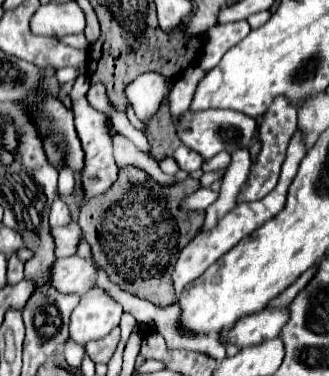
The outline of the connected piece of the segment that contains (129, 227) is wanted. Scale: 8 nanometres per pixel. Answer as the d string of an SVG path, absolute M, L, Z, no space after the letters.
M123 167L121 179L117 179L113 187L105 191L105 195L97 195L97 199L91 199L87 205L83 205L79 215L79 225L85 233L85 239L91 245L91 251L99 267L123 291L129 291L155 305L169 305L177 301L177 293L173 291L173 279L171 279L173 263L177 263L177 255L181 253L181 249L197 235L205 217L203 211L185 213L179 209L183 195L189 195L191 191L195 191L195 187L187 187L187 189L175 189L175 185L161 187L145 171L137 167Z

